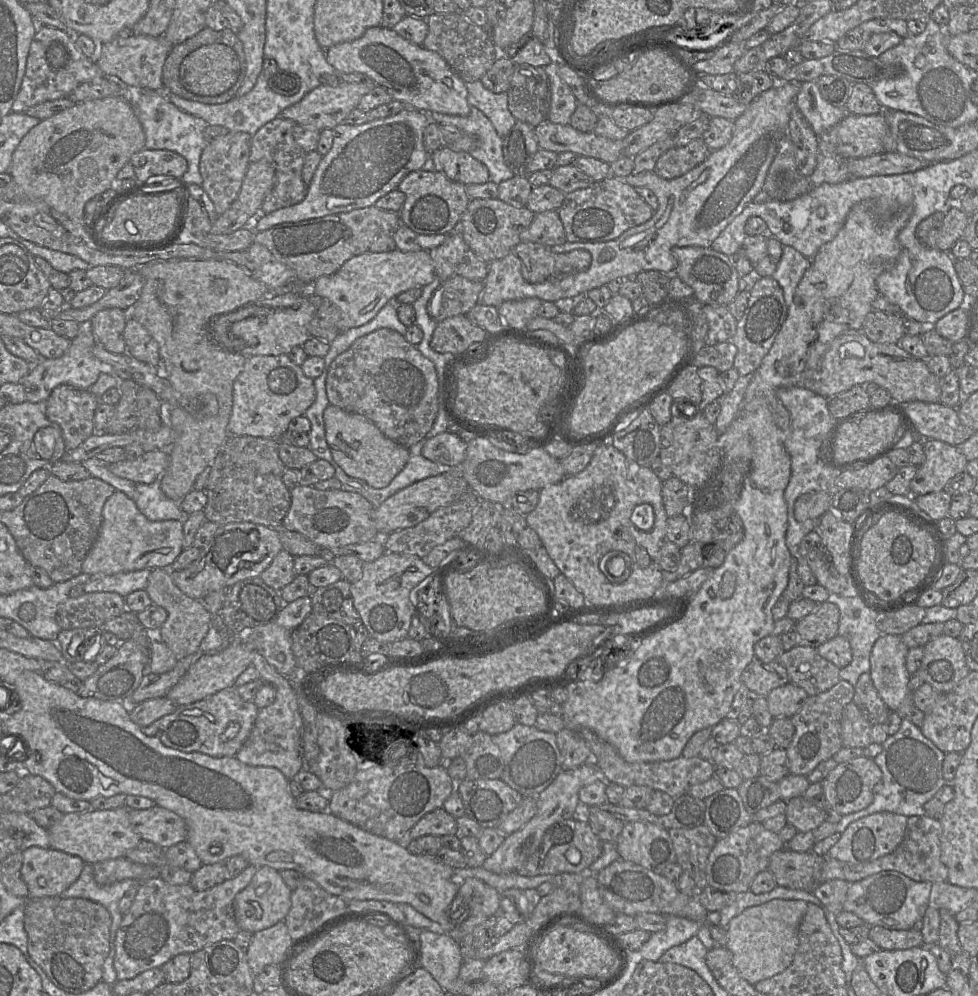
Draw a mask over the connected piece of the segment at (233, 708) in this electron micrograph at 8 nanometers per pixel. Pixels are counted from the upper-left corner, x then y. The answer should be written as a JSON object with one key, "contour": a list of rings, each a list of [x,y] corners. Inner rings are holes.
{"contour":[[[233,686],[190,705],[178,706],[171,714],[140,728],[145,735],[157,737],[169,748],[212,757],[234,757],[248,739],[258,710],[253,701],[245,701]]]}

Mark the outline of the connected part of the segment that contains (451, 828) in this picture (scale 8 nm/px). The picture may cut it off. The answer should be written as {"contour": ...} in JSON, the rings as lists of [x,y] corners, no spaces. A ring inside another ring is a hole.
{"contour":[[[438,808],[424,815],[397,843],[407,848],[410,842],[425,835],[445,836],[457,832],[456,819],[443,808]]]}

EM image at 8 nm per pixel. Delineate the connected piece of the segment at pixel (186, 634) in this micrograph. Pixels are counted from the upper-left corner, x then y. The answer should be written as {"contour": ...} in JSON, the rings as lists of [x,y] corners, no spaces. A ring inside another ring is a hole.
{"contour":[[[163,568],[153,569],[145,588],[152,602],[167,611],[167,619],[157,631],[157,636],[172,650],[175,656],[182,659],[197,653],[202,640],[212,625],[212,617],[204,603],[183,593],[173,582],[170,573]]]}

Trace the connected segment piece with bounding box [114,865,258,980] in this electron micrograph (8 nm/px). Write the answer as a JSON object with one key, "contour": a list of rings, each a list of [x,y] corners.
{"contour":[[[248,865],[238,876],[204,891],[196,891],[189,884],[171,885],[160,876],[141,881],[132,906],[123,915],[115,938],[114,968],[118,980],[132,979],[140,973],[160,968],[178,954],[197,952],[222,940],[234,940],[240,931],[234,916],[235,896],[251,882],[258,868]]]}

